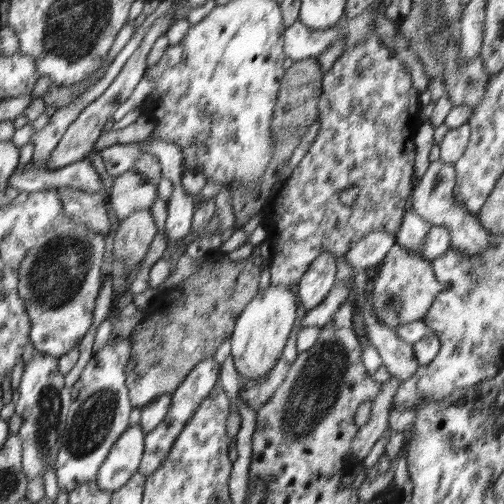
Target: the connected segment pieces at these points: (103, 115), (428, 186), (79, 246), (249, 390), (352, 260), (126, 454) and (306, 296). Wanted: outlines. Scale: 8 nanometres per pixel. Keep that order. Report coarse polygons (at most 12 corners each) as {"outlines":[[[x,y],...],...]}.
{"outlines":[[[164,15],[148,28],[106,91],[68,126],[52,169],[96,152],[106,122],[143,78],[145,60],[163,34],[178,44],[191,26]],[[435,160],[415,184],[410,208],[445,226],[451,248],[476,256],[491,233],[457,203],[452,163]],[[64,215],[28,252],[18,289],[36,352],[86,336],[104,236]],[[294,325],[274,368],[263,378],[241,378],[241,401],[258,410],[276,393],[299,352]],[[370,232],[343,258],[357,270],[380,267],[394,235]],[[132,425],[104,459],[97,489],[113,493],[139,471],[146,433]],[[322,253],[295,289],[304,310],[335,284],[338,257]]]}

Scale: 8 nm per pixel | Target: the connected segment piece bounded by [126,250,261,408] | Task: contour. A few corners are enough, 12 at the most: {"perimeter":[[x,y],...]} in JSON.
{"perimeter":[[218,250],[131,337],[136,408],[172,395],[257,295],[252,257]]}

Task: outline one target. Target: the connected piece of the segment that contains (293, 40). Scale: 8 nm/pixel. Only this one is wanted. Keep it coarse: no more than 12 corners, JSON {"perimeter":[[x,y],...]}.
{"perimeter":[[295,21],[284,31],[283,51],[294,61],[319,57],[336,39]]}

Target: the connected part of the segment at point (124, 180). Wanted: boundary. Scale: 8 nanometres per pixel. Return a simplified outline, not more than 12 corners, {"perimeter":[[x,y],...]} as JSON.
{"perimeter":[[127,171],[109,199],[115,223],[150,208],[158,186]]}

